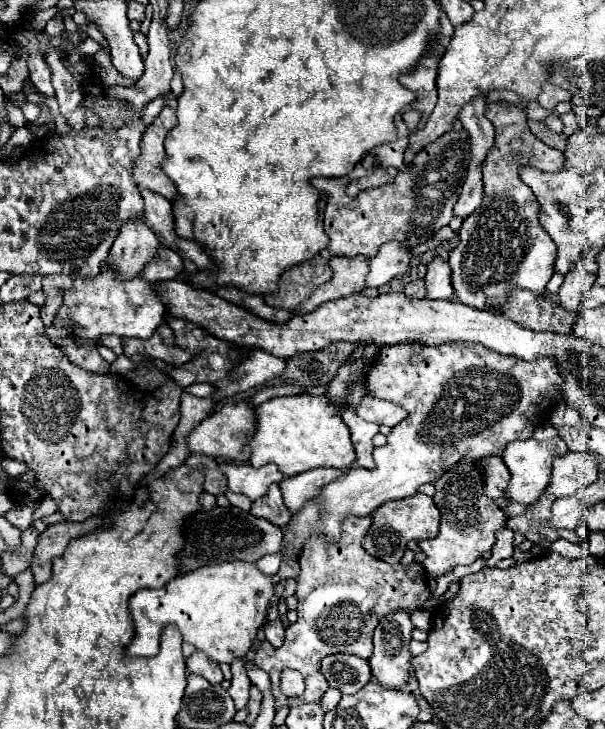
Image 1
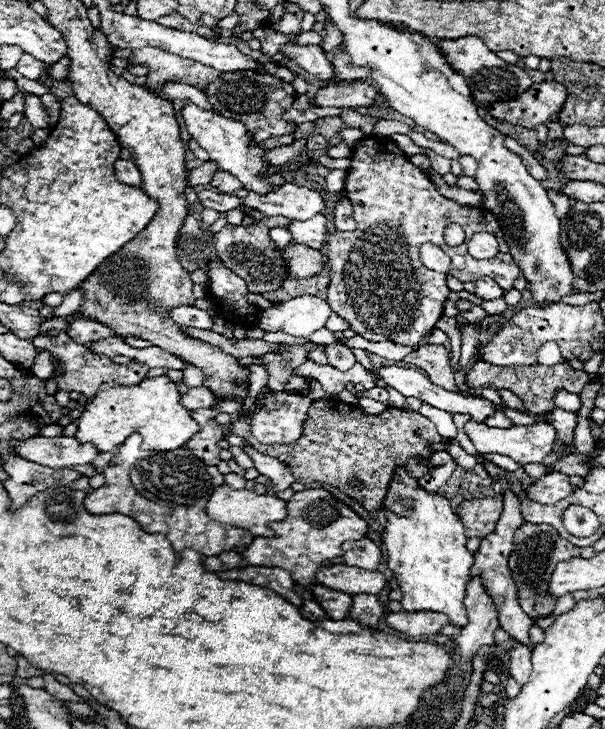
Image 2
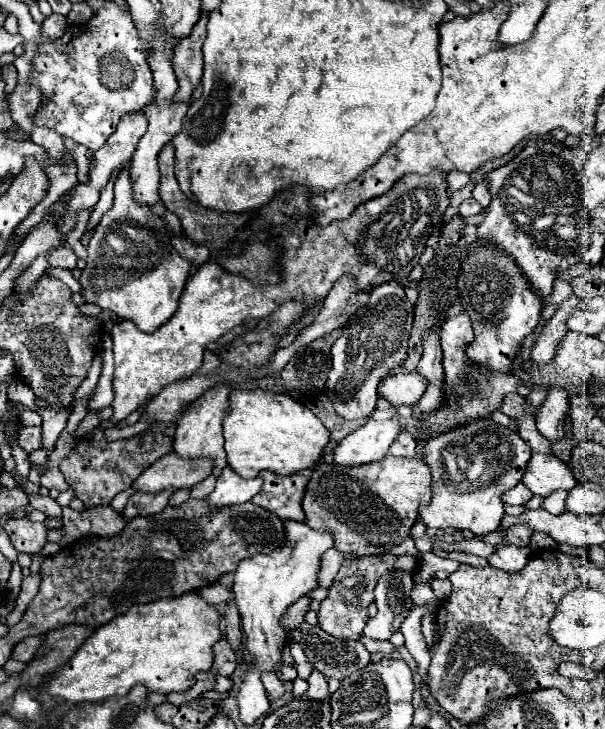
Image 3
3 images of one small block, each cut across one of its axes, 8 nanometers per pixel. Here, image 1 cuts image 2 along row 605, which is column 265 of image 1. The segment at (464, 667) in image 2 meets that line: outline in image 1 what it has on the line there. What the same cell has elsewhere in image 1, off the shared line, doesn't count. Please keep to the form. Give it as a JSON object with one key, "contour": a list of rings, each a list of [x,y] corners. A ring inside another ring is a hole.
{"contour":[[[248,464],[242,466],[226,466],[224,474],[228,478],[228,490],[248,496],[250,500],[258,500],[268,492],[268,486],[280,482],[284,478],[274,464],[266,464],[262,468],[252,468]]]}

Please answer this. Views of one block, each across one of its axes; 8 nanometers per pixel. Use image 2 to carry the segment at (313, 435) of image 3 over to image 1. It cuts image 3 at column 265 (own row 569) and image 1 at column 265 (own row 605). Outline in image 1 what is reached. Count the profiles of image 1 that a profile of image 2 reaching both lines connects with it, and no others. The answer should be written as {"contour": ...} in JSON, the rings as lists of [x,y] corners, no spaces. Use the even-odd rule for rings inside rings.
{"contour":[[[282,396],[260,404],[256,408],[254,432],[246,440],[254,468],[270,462],[286,476],[296,476],[322,466],[350,468],[356,458],[348,428],[340,418],[338,408],[328,404],[324,396]]]}

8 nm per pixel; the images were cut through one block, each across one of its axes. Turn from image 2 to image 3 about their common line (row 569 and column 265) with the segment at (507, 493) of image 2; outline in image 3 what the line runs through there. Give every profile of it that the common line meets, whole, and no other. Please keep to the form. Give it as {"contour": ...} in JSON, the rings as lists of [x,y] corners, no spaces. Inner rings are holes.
{"contour":[[[260,472],[258,476],[262,478],[264,484],[262,490],[252,498],[252,502],[274,512],[282,520],[304,522],[304,512],[300,502],[310,472],[288,474],[288,476],[278,476],[274,472]]]}

